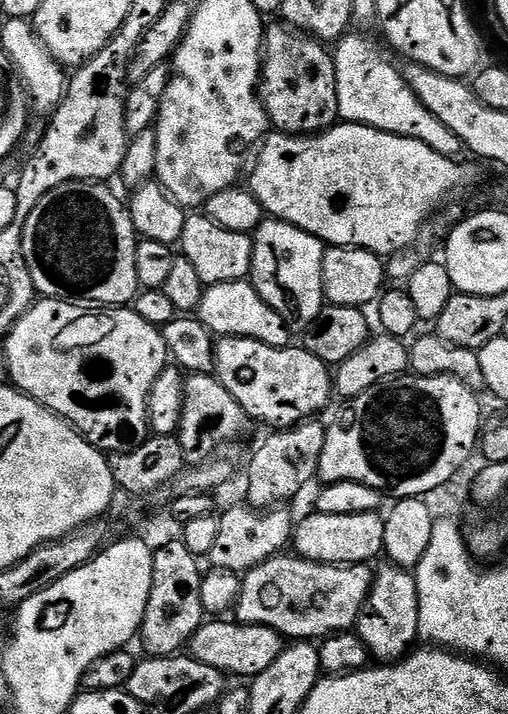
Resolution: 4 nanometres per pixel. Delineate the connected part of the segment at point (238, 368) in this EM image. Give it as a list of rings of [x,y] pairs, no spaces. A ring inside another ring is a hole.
[[[225,336],[215,345],[216,379],[230,390],[249,418],[269,424],[269,429],[293,428],[303,420],[313,419],[327,406],[328,399],[333,399],[334,376],[329,365],[303,346],[275,348],[245,336]]]

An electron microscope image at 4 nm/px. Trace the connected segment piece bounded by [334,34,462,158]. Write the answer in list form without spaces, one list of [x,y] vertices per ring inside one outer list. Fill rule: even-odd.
[[[345,35],[334,48],[340,120],[349,124],[365,124],[390,134],[409,136],[418,142],[426,142],[426,146],[430,146],[430,150],[438,150],[438,154],[459,157],[459,152],[462,152],[460,139],[454,130],[450,130],[450,126],[442,126],[442,122],[438,122],[438,118],[434,118],[434,114],[422,106],[414,90],[410,90],[404,81],[403,71],[399,67],[396,69],[380,53],[374,41],[352,35]]]

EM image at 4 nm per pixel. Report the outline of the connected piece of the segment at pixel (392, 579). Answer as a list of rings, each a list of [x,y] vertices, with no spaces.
[[[391,562],[385,565],[375,569],[372,588],[358,614],[354,631],[368,647],[373,661],[395,662],[404,659],[418,640],[418,586],[409,569],[397,568]]]

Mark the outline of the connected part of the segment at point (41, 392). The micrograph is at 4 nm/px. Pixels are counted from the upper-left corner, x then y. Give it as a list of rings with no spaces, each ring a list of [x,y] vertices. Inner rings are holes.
[[[40,298],[3,337],[2,350],[6,354],[9,381],[25,396],[67,420],[101,452],[128,452],[148,439],[150,390],[170,357],[163,331],[143,320],[131,307],[100,306],[86,310],[80,302]]]

